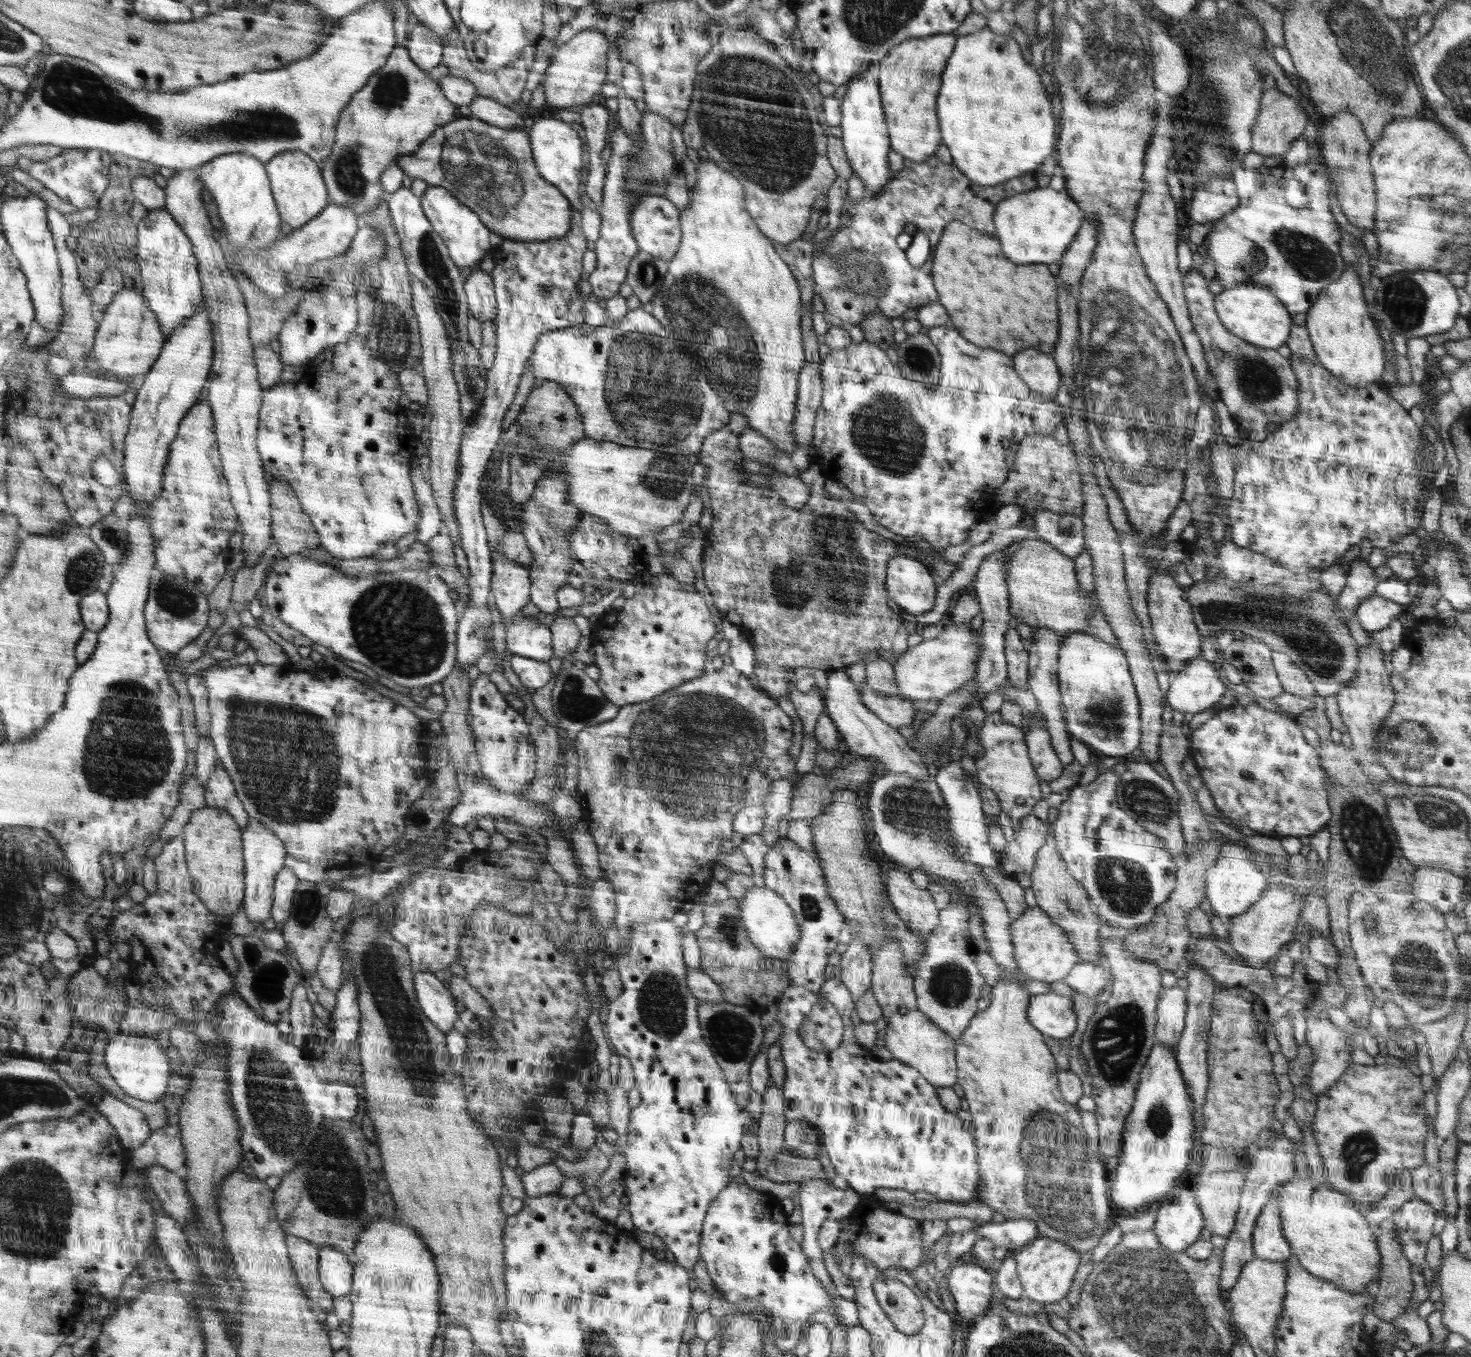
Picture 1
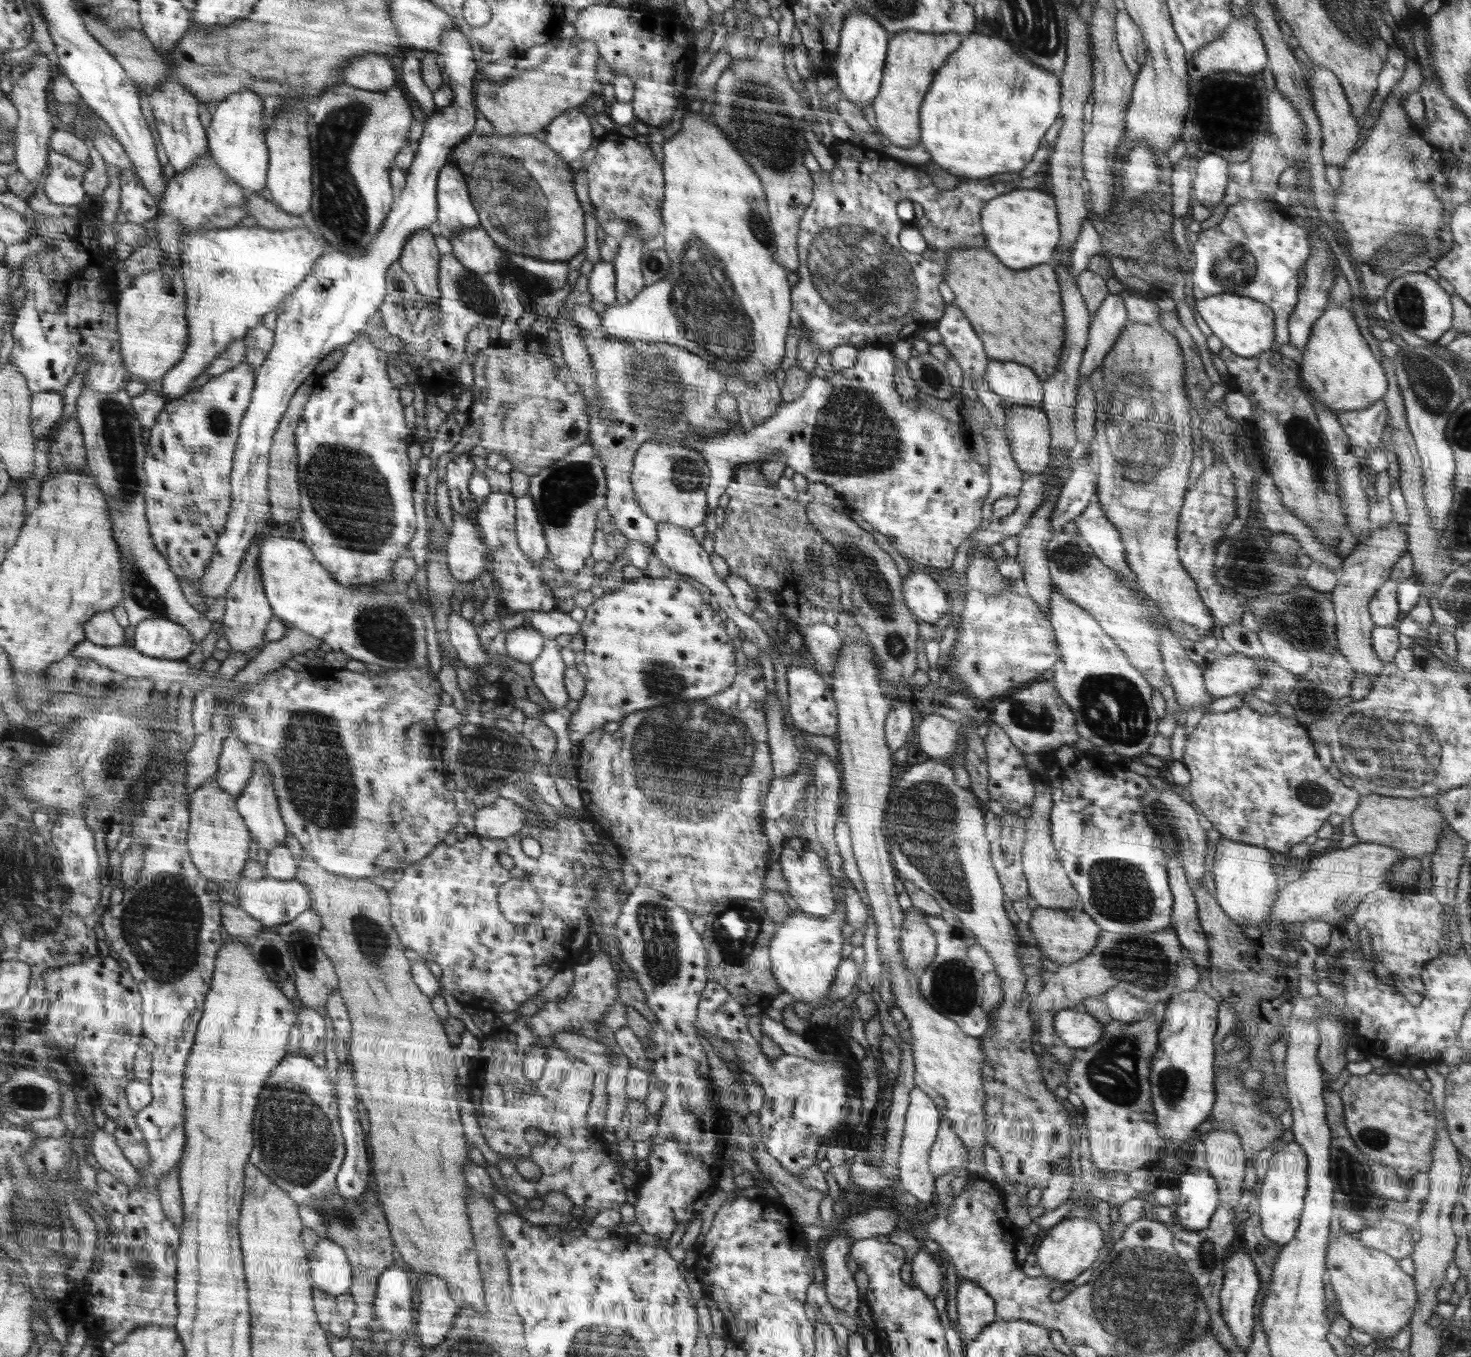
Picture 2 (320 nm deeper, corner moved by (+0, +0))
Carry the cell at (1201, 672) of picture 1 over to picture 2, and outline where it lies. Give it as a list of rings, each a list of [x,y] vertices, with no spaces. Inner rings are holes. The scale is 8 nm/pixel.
[[[1234,652],[1218,658],[1203,671],[1203,675],[1205,687],[1214,700],[1233,694],[1254,693],[1264,672],[1260,659]]]

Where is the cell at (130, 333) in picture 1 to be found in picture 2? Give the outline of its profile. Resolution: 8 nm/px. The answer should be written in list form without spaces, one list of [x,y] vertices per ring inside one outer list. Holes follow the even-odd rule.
[[[161,266],[136,277],[130,287],[123,290],[118,308],[122,356],[128,372],[150,383],[163,378],[183,359],[190,343],[186,286],[181,271]]]

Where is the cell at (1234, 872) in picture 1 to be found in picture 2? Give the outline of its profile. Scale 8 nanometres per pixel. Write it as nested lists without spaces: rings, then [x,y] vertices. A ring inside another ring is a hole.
[[[1223,836],[1214,847],[1215,856],[1210,860],[1216,888],[1214,899],[1234,924],[1241,928],[1248,924],[1261,928],[1269,920],[1281,885],[1271,865],[1272,853],[1265,847],[1238,843]]]

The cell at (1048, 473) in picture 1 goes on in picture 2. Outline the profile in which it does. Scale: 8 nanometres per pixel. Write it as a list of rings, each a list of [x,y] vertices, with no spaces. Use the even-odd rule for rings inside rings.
[[[1012,405],[1012,410],[1005,410],[1006,424],[1002,432],[1011,448],[1012,458],[1022,472],[1037,475],[1044,472],[1050,462],[1050,437],[1048,420],[1040,407]]]

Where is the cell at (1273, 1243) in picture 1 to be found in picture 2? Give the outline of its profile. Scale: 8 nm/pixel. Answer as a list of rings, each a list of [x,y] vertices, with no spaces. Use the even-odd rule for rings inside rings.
[[[1289,1142],[1285,1147],[1272,1155],[1269,1167],[1260,1186],[1261,1227],[1264,1236],[1278,1246],[1286,1245],[1294,1239],[1299,1227],[1300,1217],[1304,1208],[1308,1182],[1308,1161],[1305,1150],[1297,1142]]]

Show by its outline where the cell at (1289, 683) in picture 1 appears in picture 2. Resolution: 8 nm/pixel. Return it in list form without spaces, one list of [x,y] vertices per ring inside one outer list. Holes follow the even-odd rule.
[[[1262,627],[1257,635],[1267,656],[1288,672],[1301,675],[1311,668],[1312,660],[1306,652],[1292,646],[1291,642],[1284,640],[1278,633],[1272,632],[1268,627]]]

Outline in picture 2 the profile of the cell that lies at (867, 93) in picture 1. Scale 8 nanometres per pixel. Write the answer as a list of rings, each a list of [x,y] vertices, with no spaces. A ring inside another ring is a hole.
[[[852,11],[843,24],[832,72],[838,82],[838,88],[843,94],[842,98],[856,103],[862,112],[863,107],[871,105],[879,94],[890,37],[891,34],[887,32],[887,29],[876,21],[875,17],[864,11]]]

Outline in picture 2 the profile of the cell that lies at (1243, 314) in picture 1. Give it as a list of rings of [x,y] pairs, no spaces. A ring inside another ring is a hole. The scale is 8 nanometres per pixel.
[[[1216,294],[1197,299],[1196,311],[1205,330],[1217,336],[1222,341],[1223,347],[1228,348],[1237,356],[1256,357],[1273,348],[1274,340],[1276,340],[1274,312],[1258,300],[1234,294]]]

